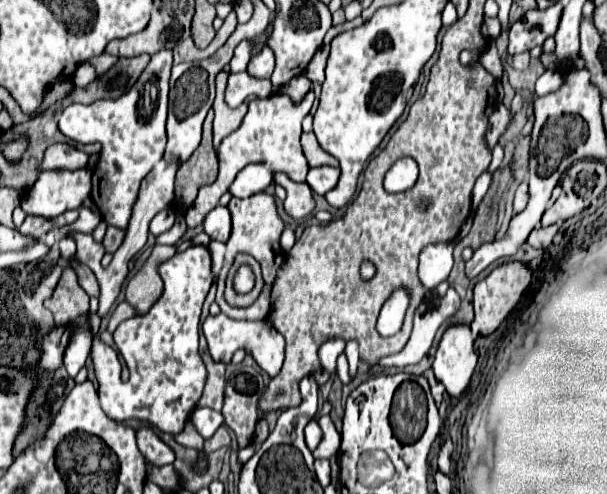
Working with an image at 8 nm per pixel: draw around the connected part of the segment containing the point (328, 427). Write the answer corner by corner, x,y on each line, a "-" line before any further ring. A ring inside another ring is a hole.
320,416
318,424
324,432
324,438
322,438
320,446
314,450
314,458
332,458
340,448
340,434
330,416

